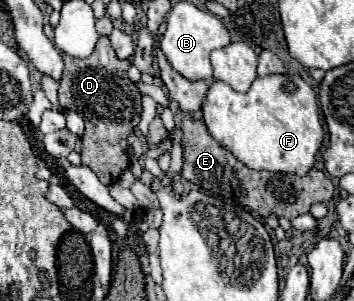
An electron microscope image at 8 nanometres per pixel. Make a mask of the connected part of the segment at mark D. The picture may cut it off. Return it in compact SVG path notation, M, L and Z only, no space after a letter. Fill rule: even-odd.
M100 36L94 52L88 58L78 60L78 58L64 54L64 64L66 64L66 68L64 68L64 74L60 80L58 98L66 110L78 112L86 122L84 136L80 138L82 140L82 152L80 152L82 164L92 168L102 184L112 184L118 180L118 176L130 164L130 158L126 152L126 138L130 134L140 136L138 122L140 122L140 114L142 114L142 94L138 92L136 84L126 76L130 62L118 60L118 58L112 60L110 40L108 40L108 36ZM118 114L120 114L120 120L118 120ZM114 160L118 166L112 164Z

